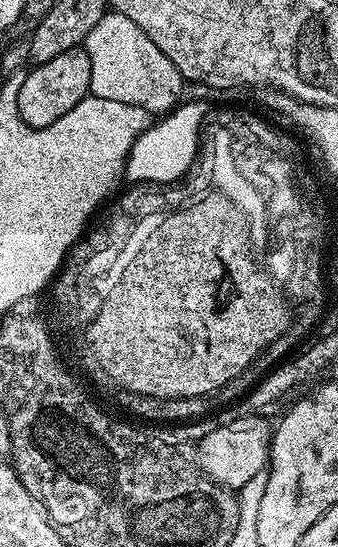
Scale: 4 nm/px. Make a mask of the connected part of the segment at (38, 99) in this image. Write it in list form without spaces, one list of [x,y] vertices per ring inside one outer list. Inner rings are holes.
[[[73,46],[68,52],[60,52],[60,56],[37,63],[33,69],[27,78],[23,77],[20,81],[18,114],[34,130],[60,120],[90,94],[92,66],[88,64],[88,52],[82,46]]]

